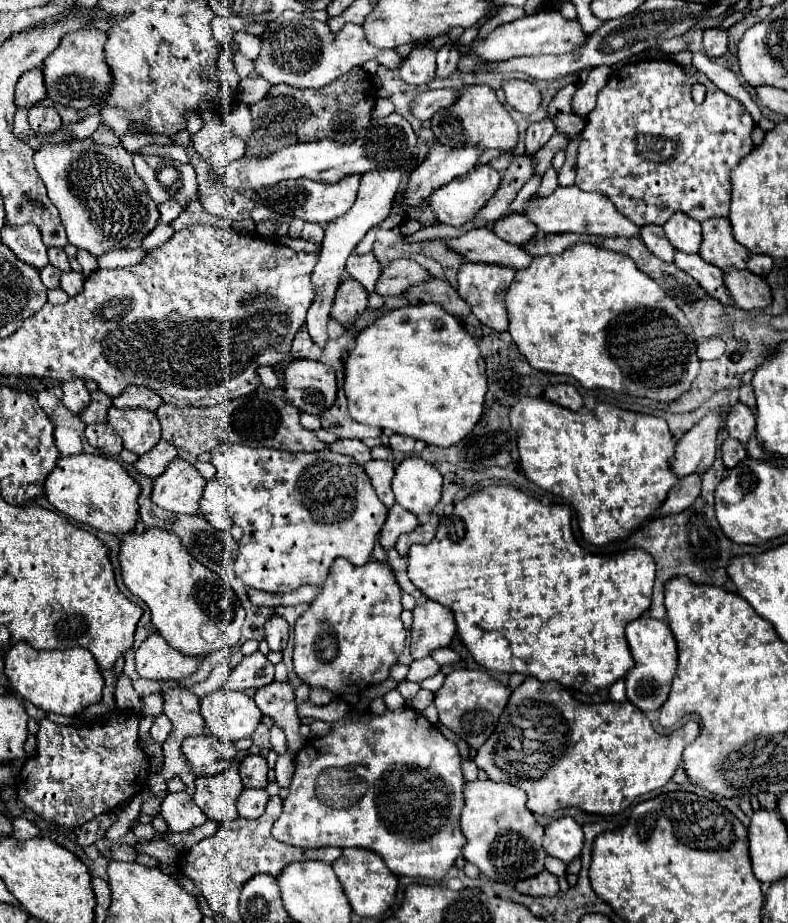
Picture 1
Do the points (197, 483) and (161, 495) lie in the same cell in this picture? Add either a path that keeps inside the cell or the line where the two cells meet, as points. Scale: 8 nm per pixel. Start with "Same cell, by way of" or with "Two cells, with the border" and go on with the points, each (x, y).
Same cell, by way of (179, 491)

